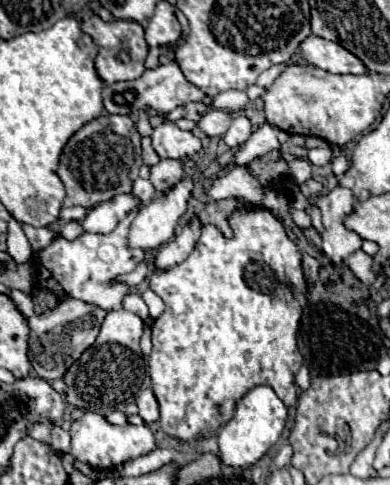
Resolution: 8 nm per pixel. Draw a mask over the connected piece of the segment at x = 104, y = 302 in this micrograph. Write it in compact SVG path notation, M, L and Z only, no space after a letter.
M138 208L132 210L110 234L84 232L76 240L56 238L50 246L36 252L32 256L32 262L38 266L40 286L54 292L60 300L78 298L84 302L92 302L104 310L120 310L122 298L130 292L130 288L126 284L114 284L114 278L132 272L144 260L144 250L132 250L126 246L128 228L136 214Z

